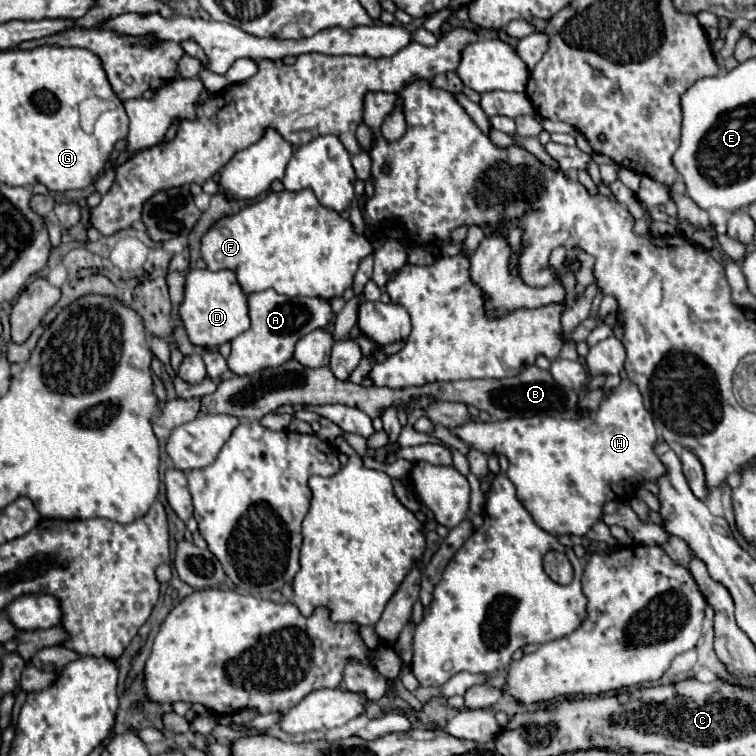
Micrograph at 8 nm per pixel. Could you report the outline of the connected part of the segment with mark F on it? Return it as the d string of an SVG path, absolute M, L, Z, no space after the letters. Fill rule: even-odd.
M312 189L282 191L282 193L270 191L264 199L258 199L246 205L236 215L218 219L204 233L200 243L202 243L200 255L206 261L208 269L210 271L232 269L246 295L274 289L288 297L308 295L308 297L322 297L328 301L334 297L342 297L342 293L348 287L352 287L360 261L372 253L372 245L364 235L358 235L354 231L354 225L350 223L350 219L344 219L340 213L320 205Z

